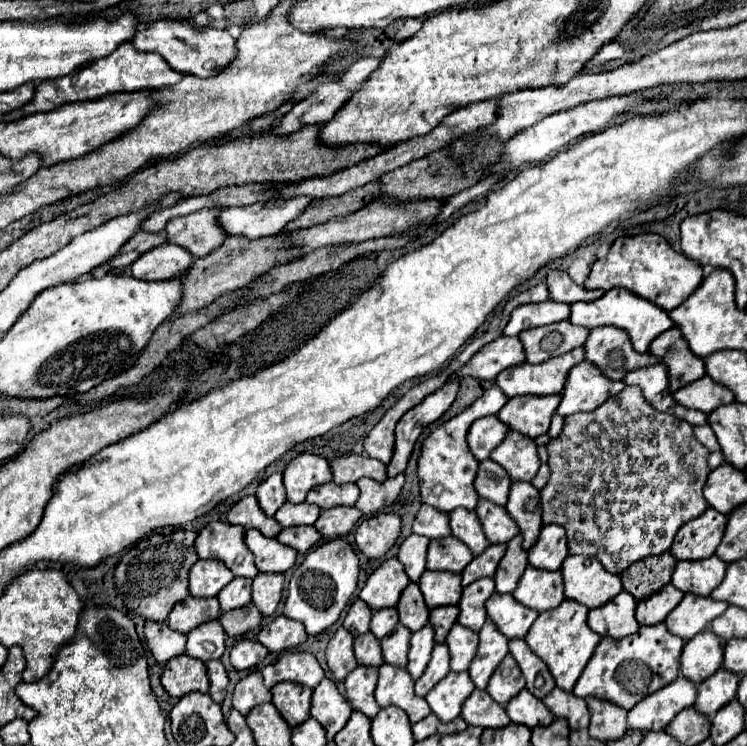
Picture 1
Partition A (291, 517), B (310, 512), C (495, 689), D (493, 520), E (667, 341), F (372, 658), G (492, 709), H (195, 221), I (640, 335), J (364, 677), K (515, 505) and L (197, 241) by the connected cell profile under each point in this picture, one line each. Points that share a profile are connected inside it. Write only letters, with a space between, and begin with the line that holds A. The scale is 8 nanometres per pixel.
A B
C
D
E
F
G
H L
I
J
K

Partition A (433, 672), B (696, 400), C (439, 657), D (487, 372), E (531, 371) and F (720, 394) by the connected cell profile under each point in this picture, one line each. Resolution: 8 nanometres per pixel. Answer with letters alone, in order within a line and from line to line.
A C
B F
D
E

